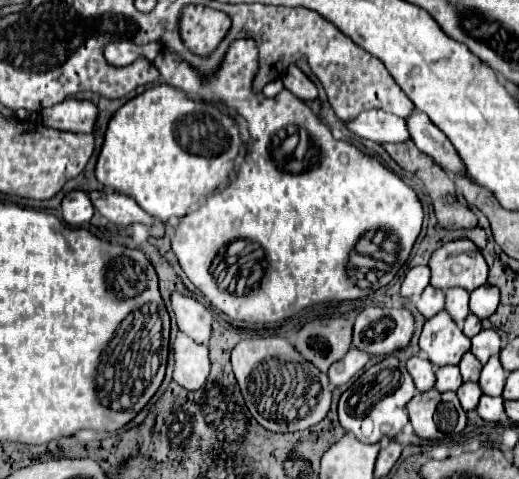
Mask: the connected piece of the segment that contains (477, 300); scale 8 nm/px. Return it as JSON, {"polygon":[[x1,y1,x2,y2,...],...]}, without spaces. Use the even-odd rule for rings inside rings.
{"polygon":[[484,284,470,294,470,312,478,318,490,318,498,308,498,288]]}

